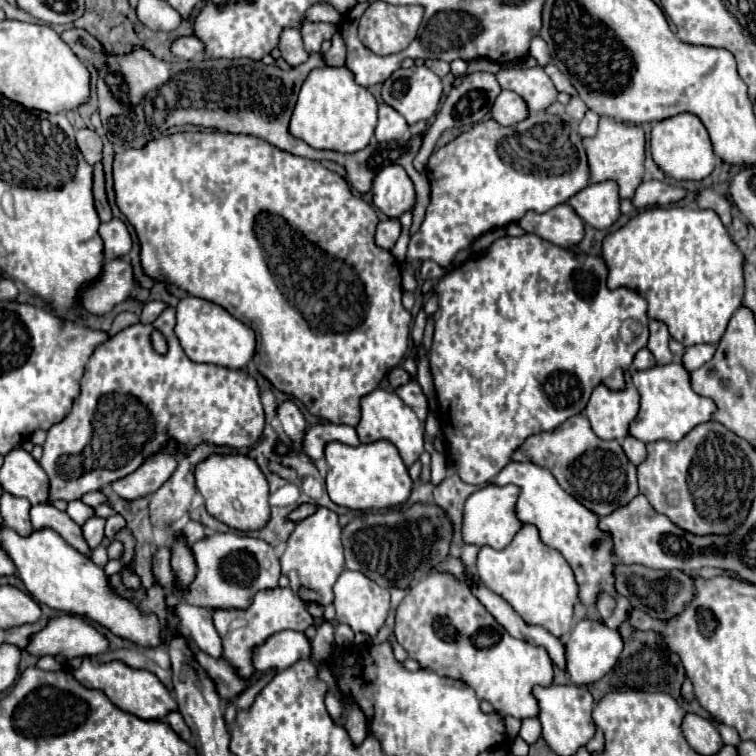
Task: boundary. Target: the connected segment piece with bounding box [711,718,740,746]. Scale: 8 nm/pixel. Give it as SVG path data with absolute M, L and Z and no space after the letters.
M711 718L718 724L718 731L721 735L724 744L737 746L740 743L740 737L738 733L731 727L726 726L723 723L718 722L716 719Z

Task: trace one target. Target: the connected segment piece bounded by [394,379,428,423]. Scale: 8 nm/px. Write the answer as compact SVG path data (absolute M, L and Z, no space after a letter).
M412 379L410 383L406 383L406 385L402 385L402 387L394 389L394 391L396 391L396 395L398 395L408 407L412 407L412 411L418 415L418 419L420 419L422 423L426 423L428 403L426 403L426 397L424 397L420 385Z

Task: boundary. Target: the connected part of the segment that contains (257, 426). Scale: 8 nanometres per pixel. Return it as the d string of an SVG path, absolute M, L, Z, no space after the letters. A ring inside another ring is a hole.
M168 307L152 325L138 323L126 327L116 337L104 341L94 349L86 373L80 381L80 395L74 401L72 411L66 415L64 421L48 429L40 465L50 477L50 501L74 501L92 489L108 487L110 483L130 475L170 437L178 441L180 453L190 451L200 441L208 441L214 445L230 445L238 449L254 445L262 437L264 423L266 417L256 381L244 371L190 361L180 347L178 337L174 335L174 313L172 307ZM152 329L160 329L166 335L166 355L158 355L152 349Z

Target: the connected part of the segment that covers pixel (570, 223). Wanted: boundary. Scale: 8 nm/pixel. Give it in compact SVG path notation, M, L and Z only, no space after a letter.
M568 203L556 205L546 213L528 211L518 225L526 233L536 233L560 247L574 247L584 239L584 223Z

